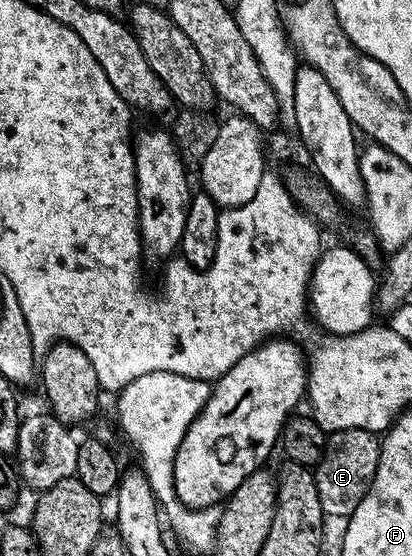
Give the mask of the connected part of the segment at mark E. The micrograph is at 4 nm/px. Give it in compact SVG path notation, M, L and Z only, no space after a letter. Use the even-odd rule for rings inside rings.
M353 428L329 433L326 449L313 469L320 506L327 517L348 518L360 506L360 498L370 488L380 458L380 440L375 433Z

